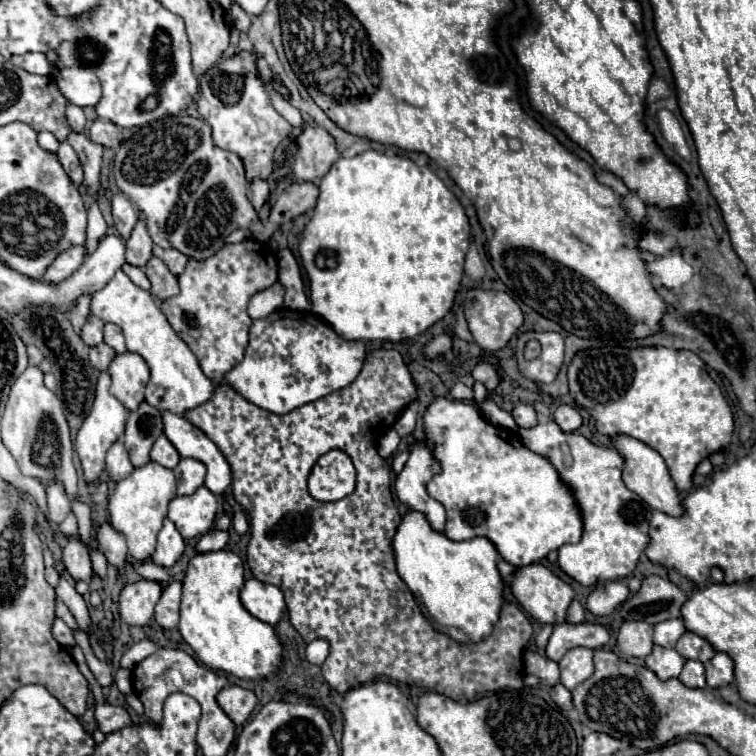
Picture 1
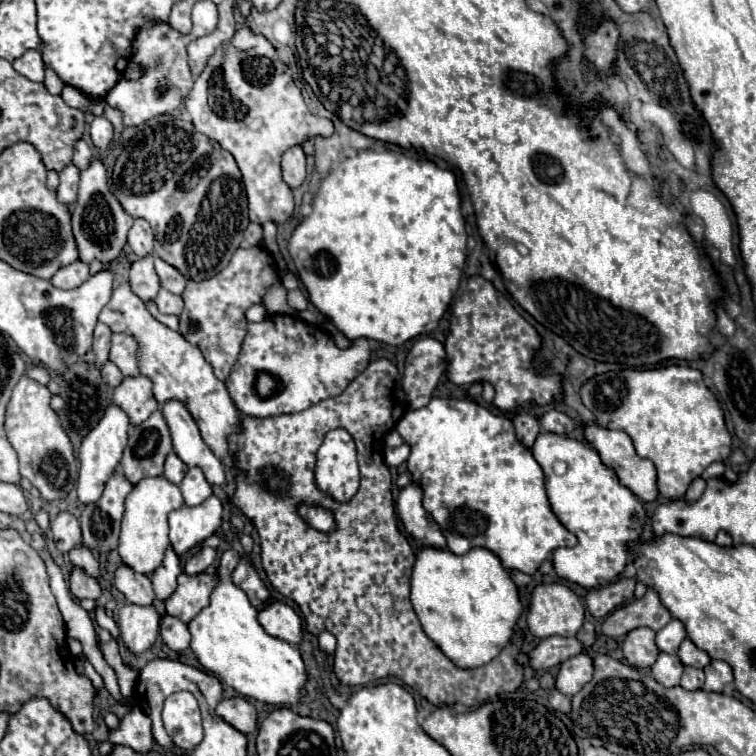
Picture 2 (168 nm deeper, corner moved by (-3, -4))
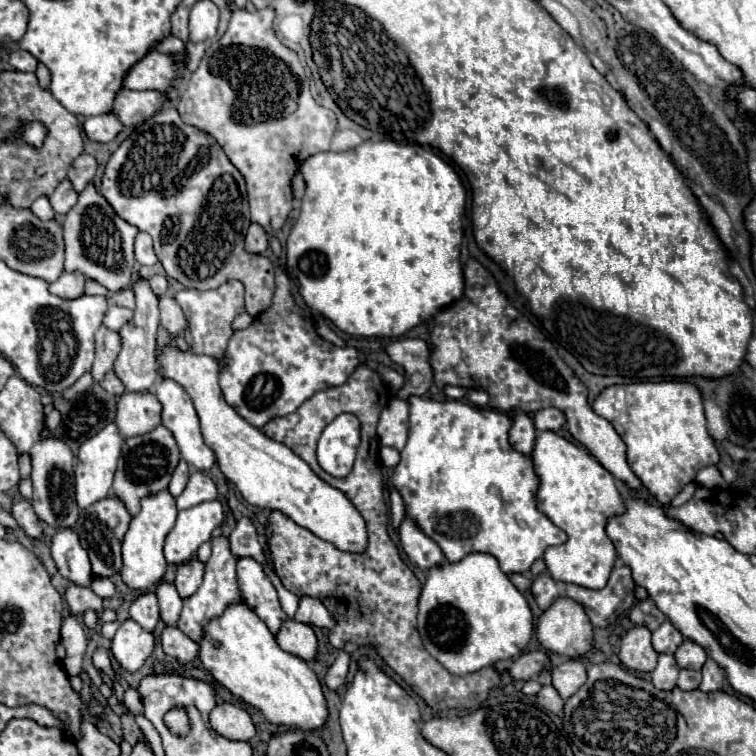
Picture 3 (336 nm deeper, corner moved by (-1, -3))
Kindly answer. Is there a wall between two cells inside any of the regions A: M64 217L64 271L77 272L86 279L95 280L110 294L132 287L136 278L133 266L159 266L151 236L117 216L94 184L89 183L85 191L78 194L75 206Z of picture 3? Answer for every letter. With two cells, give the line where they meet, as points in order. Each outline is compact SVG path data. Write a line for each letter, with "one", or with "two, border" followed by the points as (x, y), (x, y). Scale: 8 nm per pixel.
A: two, border (140, 231), (133, 243), (133, 254), (137, 265)

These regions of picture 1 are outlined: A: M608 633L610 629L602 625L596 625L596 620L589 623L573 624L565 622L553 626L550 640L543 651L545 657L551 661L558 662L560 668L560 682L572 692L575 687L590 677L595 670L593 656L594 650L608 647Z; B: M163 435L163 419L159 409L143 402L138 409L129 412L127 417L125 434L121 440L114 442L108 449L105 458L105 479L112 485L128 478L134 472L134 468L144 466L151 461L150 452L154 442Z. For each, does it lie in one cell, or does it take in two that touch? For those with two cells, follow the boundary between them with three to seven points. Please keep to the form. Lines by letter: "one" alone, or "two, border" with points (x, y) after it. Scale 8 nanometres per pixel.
A: two, border (593, 650), (585, 646), (570, 648), (559, 661)
B: two, border (122, 439), (129, 461), (135, 467)

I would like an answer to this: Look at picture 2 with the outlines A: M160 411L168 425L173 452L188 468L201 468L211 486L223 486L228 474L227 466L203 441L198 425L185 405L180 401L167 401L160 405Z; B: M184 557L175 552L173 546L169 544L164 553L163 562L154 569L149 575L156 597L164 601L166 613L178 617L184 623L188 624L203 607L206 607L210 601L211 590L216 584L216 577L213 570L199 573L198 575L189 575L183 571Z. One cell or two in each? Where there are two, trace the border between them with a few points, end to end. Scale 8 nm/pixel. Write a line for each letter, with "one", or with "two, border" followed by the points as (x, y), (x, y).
A: one
B: two, border (182, 570), (177, 576), (176, 587), (164, 601)

